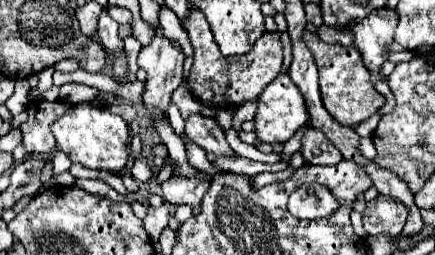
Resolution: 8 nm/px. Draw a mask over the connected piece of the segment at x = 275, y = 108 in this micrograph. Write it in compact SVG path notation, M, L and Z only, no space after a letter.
M279 75L275 81L271 81L263 93L259 95L257 103L257 113L255 113L255 135L261 143L277 145L277 143L287 143L297 129L307 125L309 117L305 117L305 99L301 97L301 91L293 81L289 81L287 75Z

